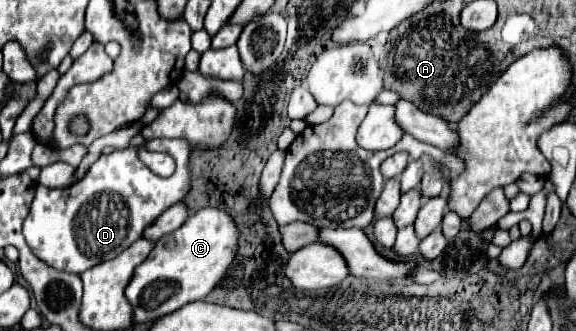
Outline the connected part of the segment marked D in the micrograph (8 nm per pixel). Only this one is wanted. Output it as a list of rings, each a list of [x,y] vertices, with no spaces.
[[[155,139],[147,143],[149,151],[163,151],[175,159],[175,173],[171,177],[159,177],[155,175],[149,167],[145,167],[139,157],[137,149],[129,147],[123,151],[115,151],[111,155],[101,155],[99,161],[89,169],[87,177],[81,179],[79,183],[73,183],[71,187],[65,189],[47,189],[43,185],[37,187],[29,217],[23,221],[23,235],[27,245],[31,247],[33,255],[41,259],[43,263],[51,265],[57,271],[67,271],[67,273],[83,273],[107,259],[117,257],[121,251],[125,251],[131,243],[135,243],[147,225],[155,221],[165,209],[169,209],[173,203],[181,201],[187,191],[189,191],[189,143],[183,139]]]

